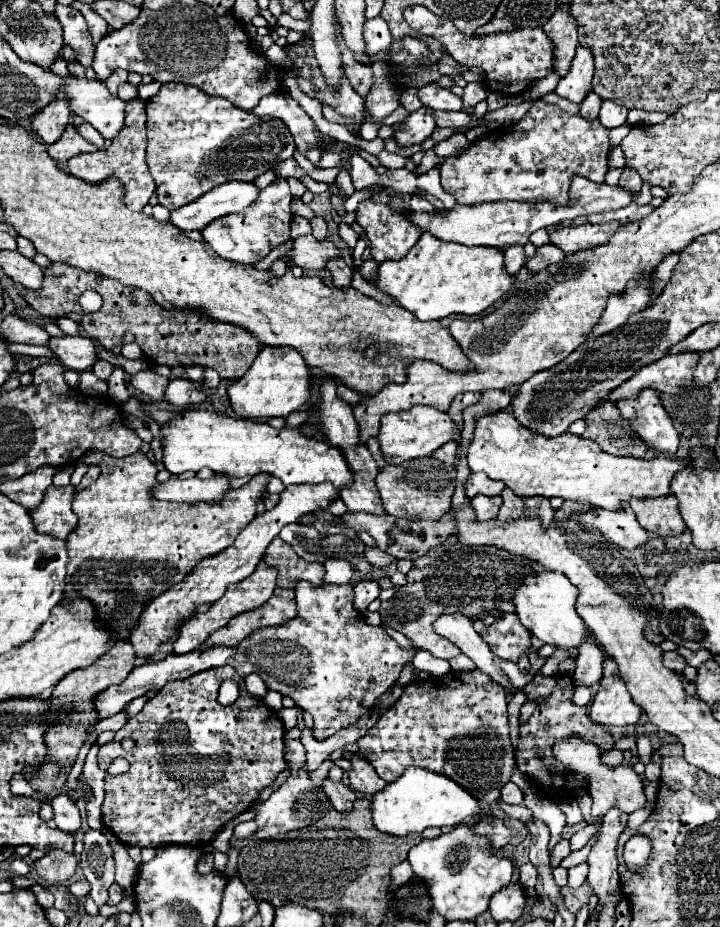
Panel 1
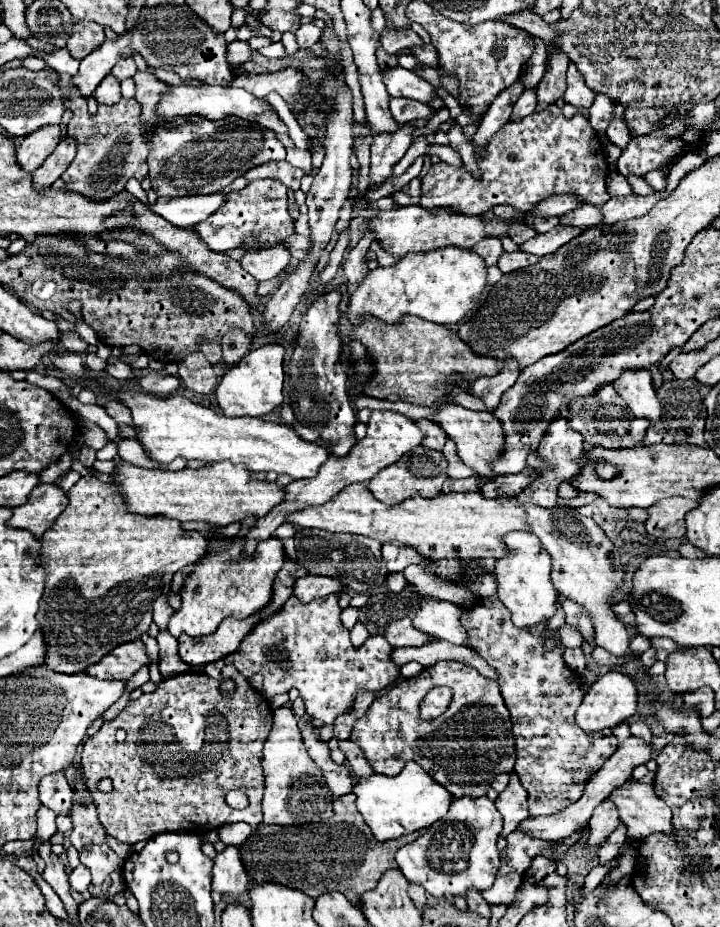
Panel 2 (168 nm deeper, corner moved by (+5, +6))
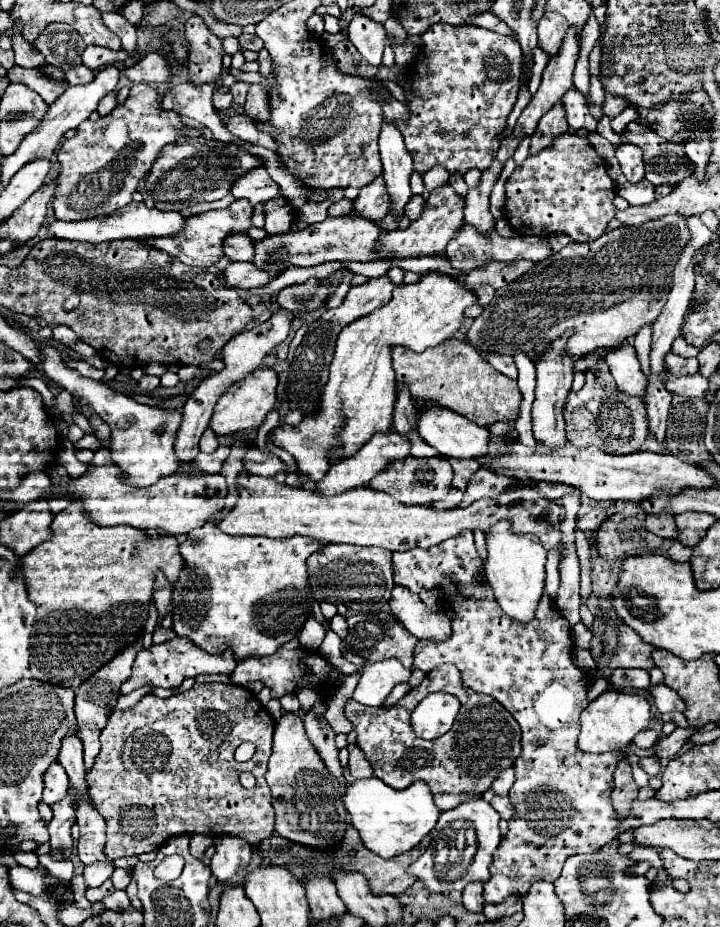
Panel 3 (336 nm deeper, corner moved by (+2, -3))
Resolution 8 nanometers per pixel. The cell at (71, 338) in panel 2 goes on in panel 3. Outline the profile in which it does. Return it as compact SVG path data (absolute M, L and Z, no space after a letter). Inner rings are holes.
M59 325L53 329L53 339L57 339L59 343L63 343L65 347L71 347L73 343L79 341L79 337L67 327L67 325Z

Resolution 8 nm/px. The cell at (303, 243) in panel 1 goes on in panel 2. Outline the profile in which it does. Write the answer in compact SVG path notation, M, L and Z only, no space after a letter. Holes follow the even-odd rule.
M280 244L264 250L248 250L240 258L242 268L248 274L252 274L258 282L276 278L278 272L282 272L288 266L288 262L290 262L290 252Z

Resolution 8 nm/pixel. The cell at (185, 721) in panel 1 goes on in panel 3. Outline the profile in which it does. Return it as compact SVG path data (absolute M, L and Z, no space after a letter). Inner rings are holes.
M195 683L185 693L167 699L149 695L131 709L109 715L109 723L101 733L101 751L93 769L87 773L93 805L101 809L107 821L107 857L117 859L155 851L173 835L237 835L249 845L271 837L275 811L269 785L265 783L265 771L273 731L275 721L269 711L257 703L255 693L233 683ZM243 741L255 745L255 755L245 763L237 763L233 753ZM245 771L255 775L257 787L241 787L239 775Z

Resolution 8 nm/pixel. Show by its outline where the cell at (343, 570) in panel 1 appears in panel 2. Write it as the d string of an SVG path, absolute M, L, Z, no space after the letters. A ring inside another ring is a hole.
M304 576L298 578L294 584L294 596L300 602L310 602L318 596L328 596L342 590L342 582L338 578L326 578L326 576Z

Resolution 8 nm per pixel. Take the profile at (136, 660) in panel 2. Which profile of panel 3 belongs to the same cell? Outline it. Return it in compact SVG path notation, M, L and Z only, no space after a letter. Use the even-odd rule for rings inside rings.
M175 637L175 639L167 641L167 643L153 645L151 649L141 649L137 653L135 663L133 663L133 673L121 685L121 695L127 695L127 693L131 693L131 691L135 691L139 687L145 687L145 685L171 689L171 687L181 685L181 681L185 677L195 677L195 675L201 675L201 673L207 673L207 675L227 673L229 675L229 673L233 673L235 665L237 665L237 659L235 659L235 655L229 649L225 649L223 653L211 655L211 653L199 649L195 643L189 643L189 639Z

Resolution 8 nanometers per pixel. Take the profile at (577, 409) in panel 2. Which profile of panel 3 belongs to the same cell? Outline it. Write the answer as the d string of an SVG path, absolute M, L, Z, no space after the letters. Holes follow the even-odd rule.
M599 363L597 367L587 371L587 381L581 391L569 393L565 403L565 423L567 423L567 439L571 445L575 447L595 445L601 447L603 451L609 451L611 455L641 451L649 435L645 403L641 399L621 395L605 363Z

